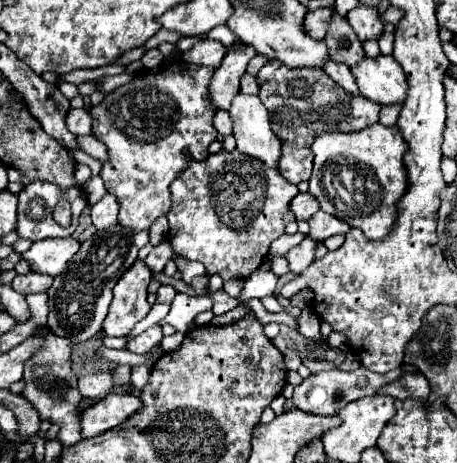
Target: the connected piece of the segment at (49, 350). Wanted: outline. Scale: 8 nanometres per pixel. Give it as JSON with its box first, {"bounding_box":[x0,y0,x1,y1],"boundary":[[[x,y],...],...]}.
{"bounding_box":[22,326,82,446],"boundary":[[[46,326],[38,328],[34,334],[42,336],[44,342],[34,352],[34,356],[30,360],[26,360],[26,364],[24,364],[26,388],[24,388],[22,396],[38,410],[42,420],[50,420],[52,424],[60,426],[58,438],[62,440],[62,446],[76,444],[78,440],[82,440],[80,430],[78,430],[78,420],[80,420],[78,404],[82,402],[82,396],[76,388],[76,374],[72,372],[72,366],[70,366],[70,354],[74,350],[74,344],[68,338],[54,336]]]}

